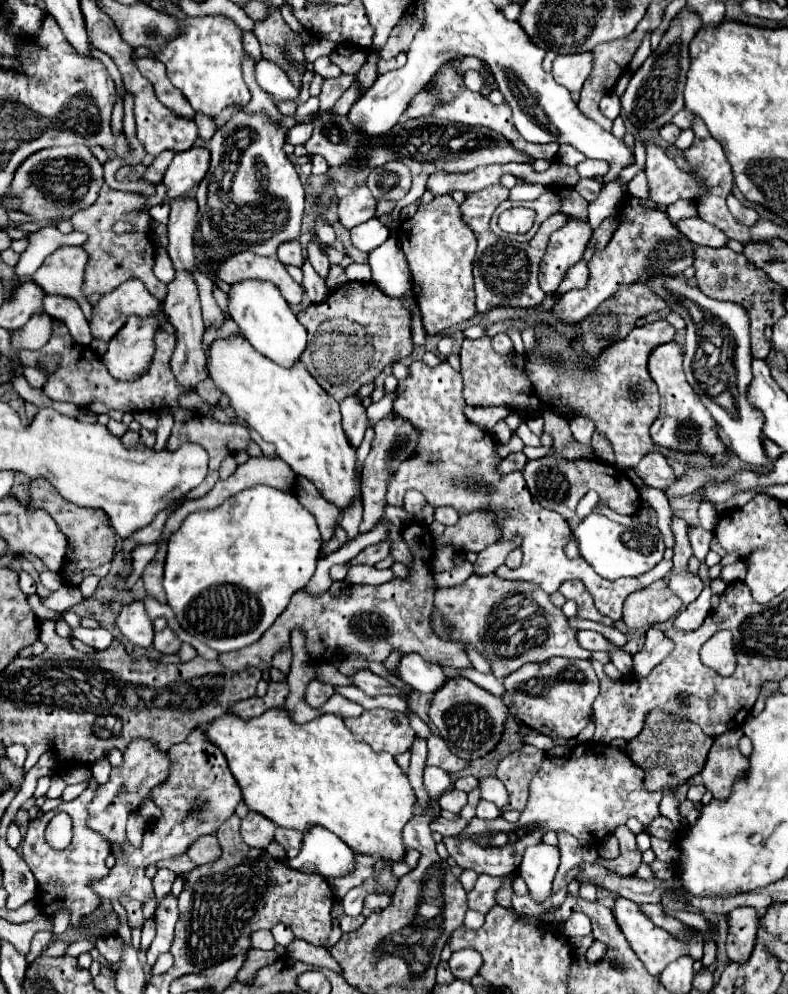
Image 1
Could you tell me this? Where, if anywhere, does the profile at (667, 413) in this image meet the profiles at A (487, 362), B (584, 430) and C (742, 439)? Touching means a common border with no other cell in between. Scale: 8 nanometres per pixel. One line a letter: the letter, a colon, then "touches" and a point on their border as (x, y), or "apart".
A: touches (657, 390)
B: apart
C: touches (700, 399)

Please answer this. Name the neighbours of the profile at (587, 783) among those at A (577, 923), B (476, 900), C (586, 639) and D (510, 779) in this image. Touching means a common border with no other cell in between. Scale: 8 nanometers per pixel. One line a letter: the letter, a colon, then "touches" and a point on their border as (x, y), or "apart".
A: apart
B: touches (491, 875)
C: apart
D: touches (530, 782)

